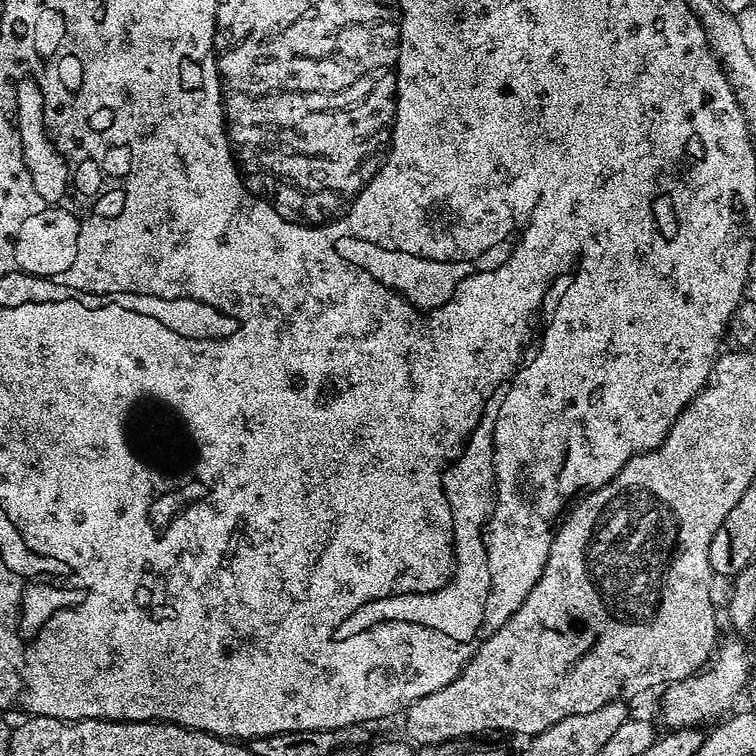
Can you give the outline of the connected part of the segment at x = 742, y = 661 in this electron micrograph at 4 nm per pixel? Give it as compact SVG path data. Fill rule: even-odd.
M728 640L715 649L714 659L695 676L687 676L676 684L663 689L660 712L664 715L664 728L690 728L699 725L699 720L712 720L723 717L729 711L728 703L748 687L748 652L736 640ZM724 712L724 713L723 713ZM716 716L716 717L715 717Z

